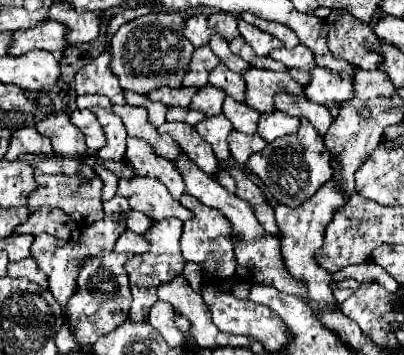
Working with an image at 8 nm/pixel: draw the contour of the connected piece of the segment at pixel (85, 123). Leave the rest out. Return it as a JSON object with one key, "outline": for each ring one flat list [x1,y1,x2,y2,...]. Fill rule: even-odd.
{"outline":[[74,110,70,114,70,120,84,134,90,152,96,152,98,148,104,146,104,132,102,132,100,122,96,120,96,116,92,116,92,112,88,112,88,110]]}

